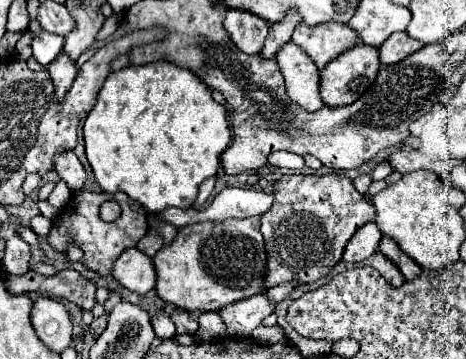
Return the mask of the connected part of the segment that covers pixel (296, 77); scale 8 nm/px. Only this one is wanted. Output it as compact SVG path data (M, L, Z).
M287 42L277 52L277 62L285 78L289 98L307 112L321 110L325 102L319 92L319 70L311 58L293 42Z

